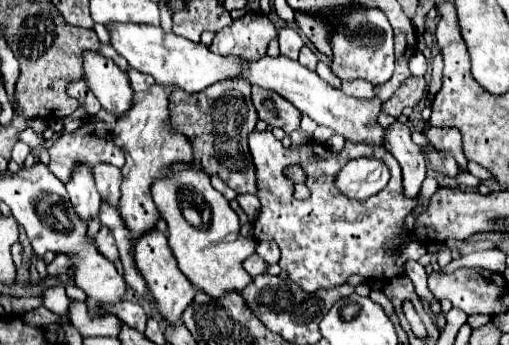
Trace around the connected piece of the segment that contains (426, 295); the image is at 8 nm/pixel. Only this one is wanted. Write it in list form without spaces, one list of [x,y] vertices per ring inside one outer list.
[[[407,261],[405,263],[405,275],[413,281],[415,291],[417,291],[419,297],[423,297],[427,301],[433,299],[433,295],[427,289],[427,273],[425,273],[425,267],[419,265],[419,261]]]

